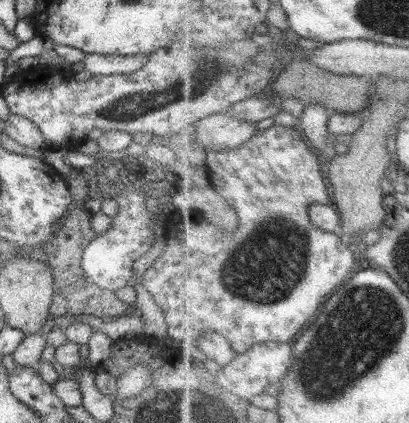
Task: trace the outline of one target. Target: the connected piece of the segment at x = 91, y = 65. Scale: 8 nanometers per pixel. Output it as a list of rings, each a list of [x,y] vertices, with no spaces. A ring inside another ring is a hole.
[[[87,53],[82,62],[85,65],[84,69],[93,76],[127,75],[141,69],[148,62],[148,56],[141,54],[118,56]]]

